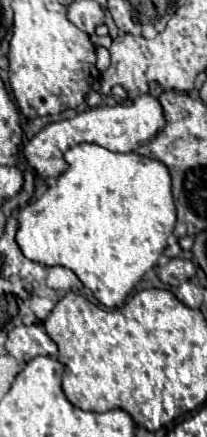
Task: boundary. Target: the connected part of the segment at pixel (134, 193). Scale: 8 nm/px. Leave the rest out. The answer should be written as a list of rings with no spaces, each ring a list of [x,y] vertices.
[[[78,144],[78,146],[70,148],[64,154],[64,158],[68,162],[68,170],[62,176],[58,176],[58,182],[54,186],[50,186],[40,200],[28,204],[24,210],[18,212],[18,224],[20,224],[20,228],[18,228],[18,234],[16,234],[16,242],[18,242],[20,250],[22,250],[22,254],[26,258],[34,260],[34,262],[40,262],[44,266],[66,266],[66,268],[70,268],[82,280],[82,284],[92,290],[92,294],[98,298],[100,304],[104,304],[106,308],[116,308],[116,306],[124,303],[126,296],[142,280],[142,276],[156,266],[160,254],[166,248],[166,240],[168,240],[168,236],[174,230],[174,224],[176,224],[176,206],[174,206],[174,200],[172,200],[169,170],[162,162],[158,162],[158,160],[144,158],[144,156],[140,156],[136,152],[128,152],[128,154],[112,152],[112,150],[102,148],[98,144]]]

